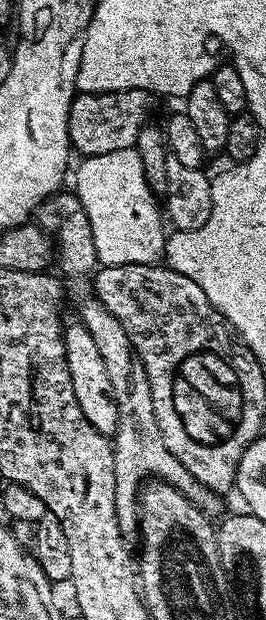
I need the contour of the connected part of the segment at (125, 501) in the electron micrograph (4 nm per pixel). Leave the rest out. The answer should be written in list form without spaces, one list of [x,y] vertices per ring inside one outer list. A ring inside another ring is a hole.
[[[61,190],[44,201],[38,209],[38,223],[45,232],[54,237],[54,256],[58,261],[58,268],[60,264],[59,275],[67,281],[66,288],[70,293],[70,300],[76,303],[76,308],[80,311],[79,323],[86,325],[90,330],[90,338],[94,338],[98,354],[102,354],[106,374],[110,374],[110,386],[118,406],[118,426],[114,433],[112,457],[116,479],[114,506],[121,532],[131,534],[137,531],[138,497],[142,485],[151,480],[176,488],[190,503],[205,513],[213,514],[212,512],[218,511],[221,497],[199,484],[190,474],[190,470],[186,470],[186,466],[182,466],[182,462],[178,462],[178,458],[170,454],[160,433],[158,413],[152,408],[150,382],[140,361],[140,355],[134,350],[126,330],[122,330],[122,322],[118,322],[118,318],[114,318],[96,297],[92,281],[98,268],[94,234],[90,230],[90,218],[86,218],[86,210],[75,191]]]

